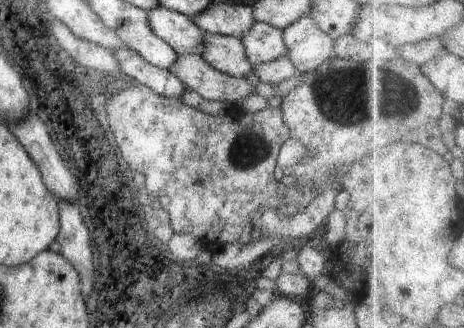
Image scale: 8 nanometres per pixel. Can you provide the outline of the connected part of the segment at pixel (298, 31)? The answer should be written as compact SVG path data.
M302 16L294 24L286 26L283 31L284 44L288 48L286 58L290 58L290 62L296 66L299 73L316 70L320 64L324 64L334 57L334 39L330 38L328 34L324 34L312 18Z

